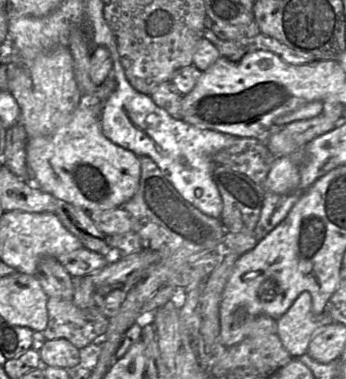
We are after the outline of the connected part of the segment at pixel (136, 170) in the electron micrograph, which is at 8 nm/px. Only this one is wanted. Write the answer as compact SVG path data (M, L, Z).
M100 104L79 105L71 120L52 135L28 139L26 160L32 174L32 183L57 199L79 206L89 213L123 207L137 192L141 177L140 157L116 145L102 132Z

